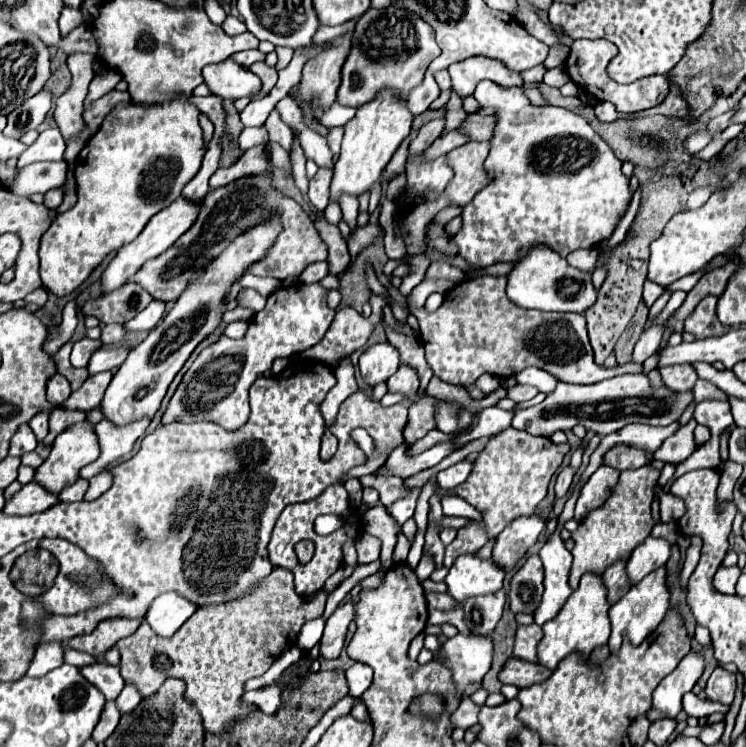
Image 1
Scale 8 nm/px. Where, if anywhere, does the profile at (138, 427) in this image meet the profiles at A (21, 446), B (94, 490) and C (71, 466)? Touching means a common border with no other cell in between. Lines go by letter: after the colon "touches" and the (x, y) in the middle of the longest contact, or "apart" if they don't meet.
A: apart
B: touches (97, 473)
C: touches (99, 452)

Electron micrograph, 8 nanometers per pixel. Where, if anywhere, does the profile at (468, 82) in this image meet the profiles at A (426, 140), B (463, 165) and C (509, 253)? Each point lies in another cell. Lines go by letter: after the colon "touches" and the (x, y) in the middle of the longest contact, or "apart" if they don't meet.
A: apart
B: apart
C: touches (496, 83)

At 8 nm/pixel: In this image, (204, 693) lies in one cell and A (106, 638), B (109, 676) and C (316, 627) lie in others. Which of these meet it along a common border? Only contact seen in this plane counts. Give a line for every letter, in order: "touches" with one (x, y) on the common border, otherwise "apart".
A: touches (130, 634)
B: touches (121, 674)
C: touches (303, 624)

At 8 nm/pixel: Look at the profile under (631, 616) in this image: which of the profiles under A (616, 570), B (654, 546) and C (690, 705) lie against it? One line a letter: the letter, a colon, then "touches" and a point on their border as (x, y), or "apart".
A: touches (622, 596)
B: touches (648, 574)
C: apart

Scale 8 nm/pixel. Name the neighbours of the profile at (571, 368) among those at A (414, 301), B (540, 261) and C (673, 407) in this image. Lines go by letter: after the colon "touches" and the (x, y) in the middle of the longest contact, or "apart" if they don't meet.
A: touches (417, 308)
B: touches (535, 309)
C: touches (600, 380)

